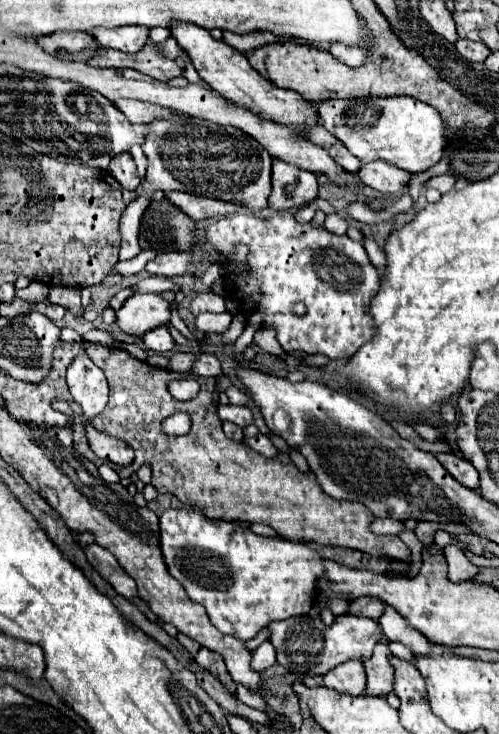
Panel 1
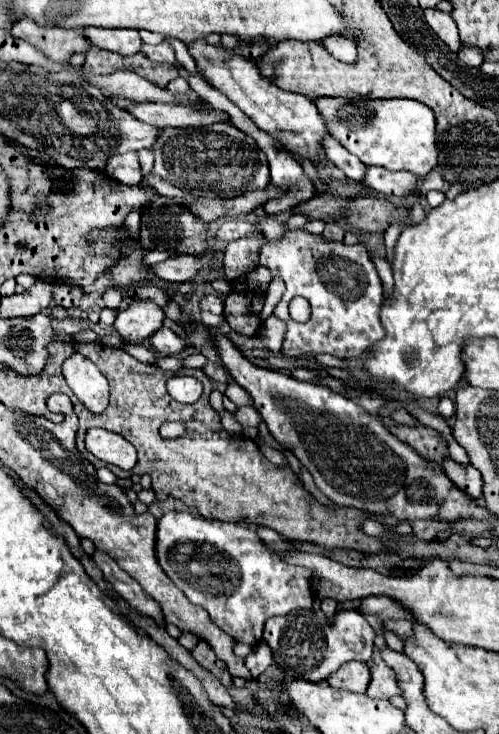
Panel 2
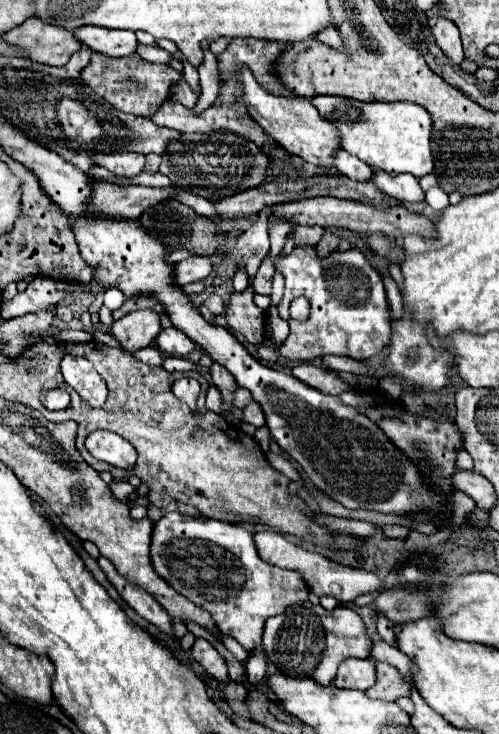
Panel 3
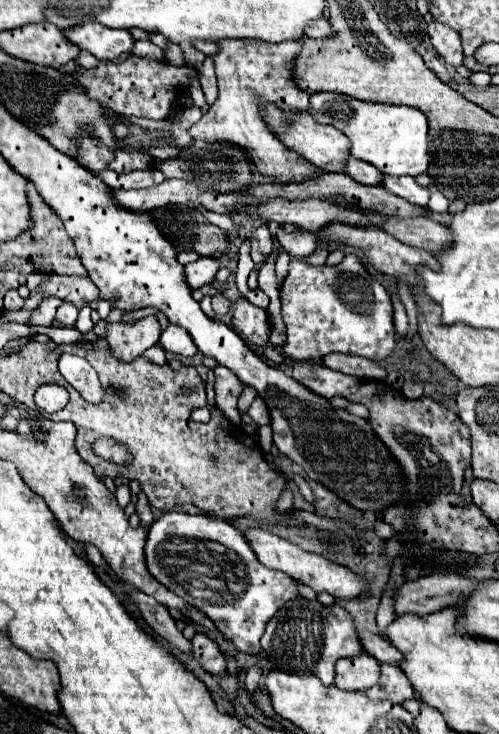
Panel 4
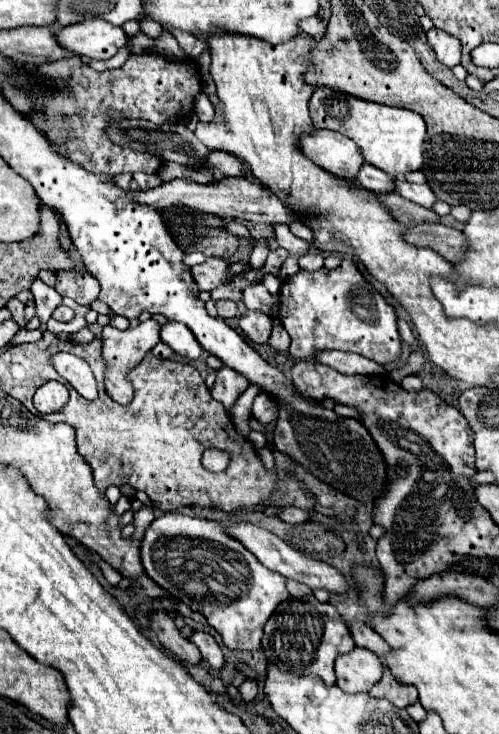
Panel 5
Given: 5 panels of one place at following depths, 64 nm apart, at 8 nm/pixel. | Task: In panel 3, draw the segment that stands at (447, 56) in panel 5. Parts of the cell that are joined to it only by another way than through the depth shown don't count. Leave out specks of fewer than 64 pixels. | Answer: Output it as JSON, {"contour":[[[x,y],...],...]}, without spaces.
{"contour":[[[430,16],[428,26],[432,28],[432,34],[434,34],[438,46],[442,48],[442,52],[450,60],[460,64],[464,58],[464,52],[462,52],[462,42],[460,42],[456,24],[452,24],[448,18],[442,18],[442,16]]]}

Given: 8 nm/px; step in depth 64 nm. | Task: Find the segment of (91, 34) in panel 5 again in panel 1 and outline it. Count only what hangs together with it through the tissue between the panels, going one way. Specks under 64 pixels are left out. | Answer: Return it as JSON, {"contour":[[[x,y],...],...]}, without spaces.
{"contour":[[[120,26],[120,28],[92,28],[90,32],[100,46],[122,52],[138,52],[148,40],[148,28],[144,26]]]}

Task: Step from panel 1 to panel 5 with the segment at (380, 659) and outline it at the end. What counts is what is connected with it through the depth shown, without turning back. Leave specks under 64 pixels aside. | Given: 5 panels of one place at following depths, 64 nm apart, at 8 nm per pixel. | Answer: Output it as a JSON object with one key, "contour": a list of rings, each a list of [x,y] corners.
{"contour":[[[384,668],[384,676],[378,684],[374,684],[368,692],[372,698],[388,698],[398,708],[406,708],[408,704],[414,704],[418,700],[418,692],[414,686],[402,684],[394,678],[390,668]]]}

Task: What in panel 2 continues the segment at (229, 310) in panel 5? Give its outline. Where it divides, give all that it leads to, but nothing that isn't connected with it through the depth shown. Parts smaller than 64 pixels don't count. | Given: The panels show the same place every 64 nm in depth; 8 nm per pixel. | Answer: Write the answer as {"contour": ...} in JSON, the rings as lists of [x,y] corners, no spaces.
{"contour":[[[206,294],[200,298],[200,310],[208,310],[212,314],[224,314],[224,302],[216,294]]]}

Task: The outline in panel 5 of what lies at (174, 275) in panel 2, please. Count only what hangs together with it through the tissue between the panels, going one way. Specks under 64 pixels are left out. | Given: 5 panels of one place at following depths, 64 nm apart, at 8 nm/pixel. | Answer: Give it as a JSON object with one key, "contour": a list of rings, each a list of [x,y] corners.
{"contour":[[[208,258],[204,264],[192,266],[190,272],[200,290],[214,290],[228,280],[226,268],[228,268],[228,262],[224,258]]]}

